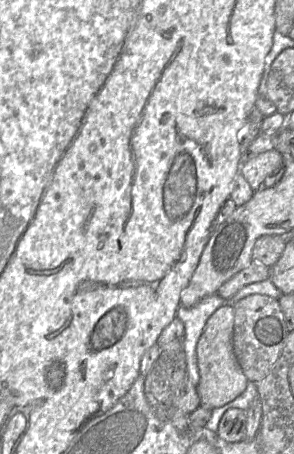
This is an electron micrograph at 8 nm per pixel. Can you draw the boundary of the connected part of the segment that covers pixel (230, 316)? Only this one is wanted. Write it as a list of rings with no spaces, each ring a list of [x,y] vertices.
[[[221,306],[207,320],[197,343],[197,363],[200,374],[197,391],[200,397],[200,406],[211,410],[222,407],[237,398],[245,391],[249,381],[234,354],[233,332],[234,307]]]

